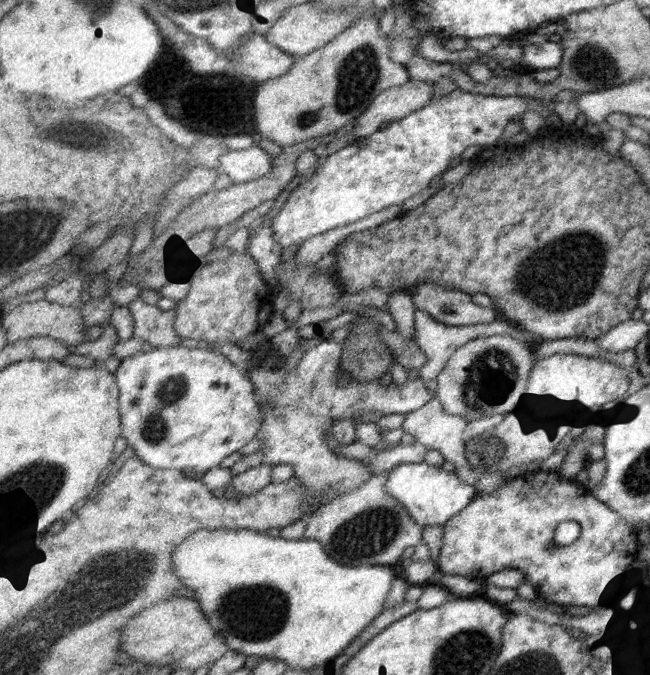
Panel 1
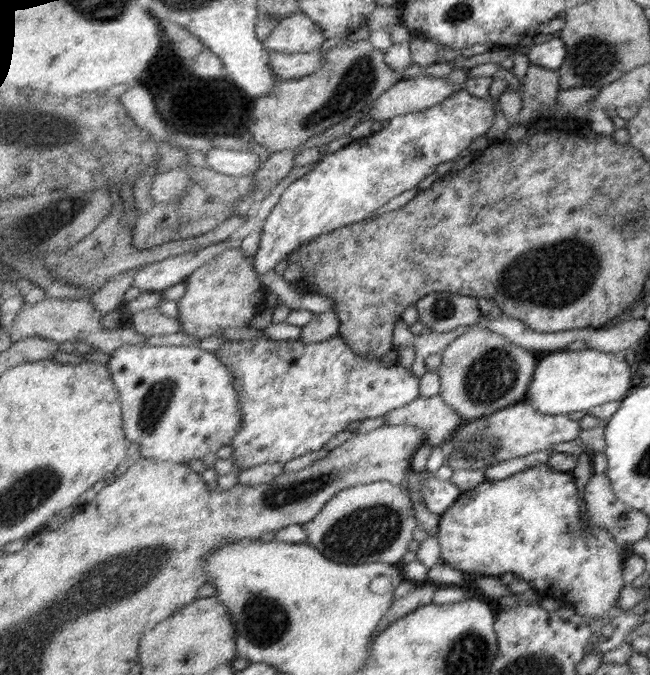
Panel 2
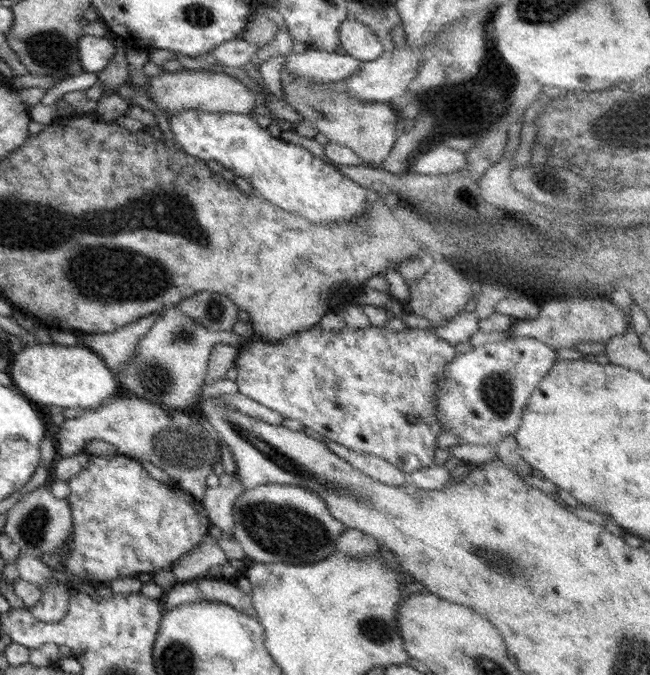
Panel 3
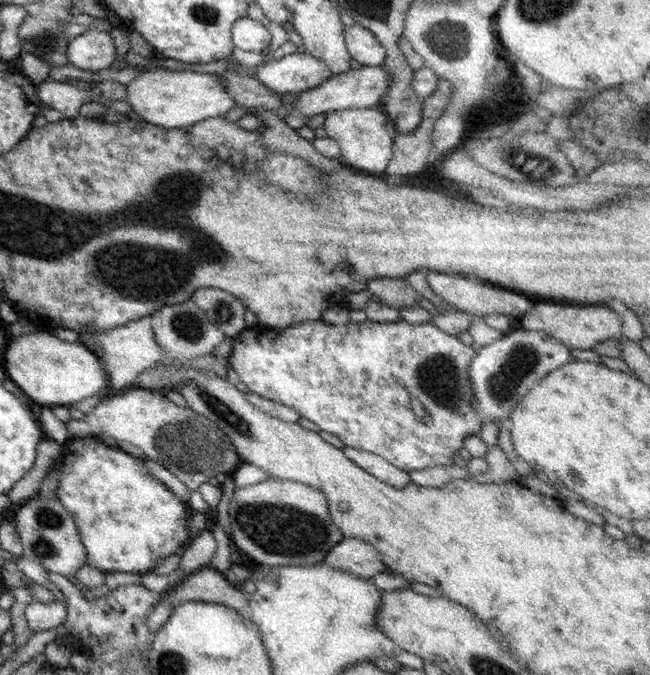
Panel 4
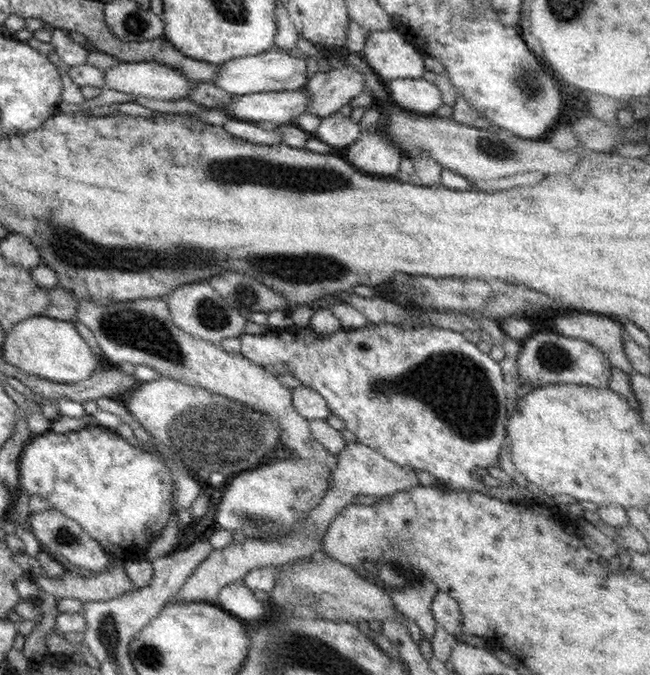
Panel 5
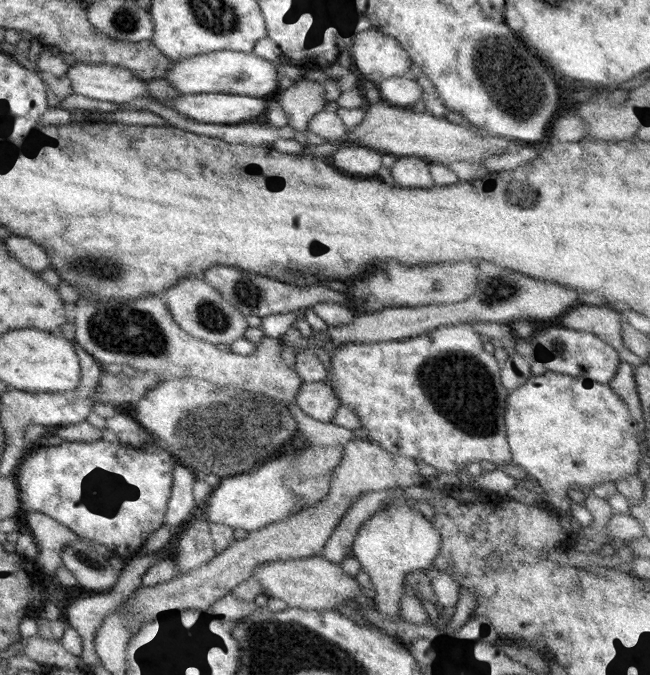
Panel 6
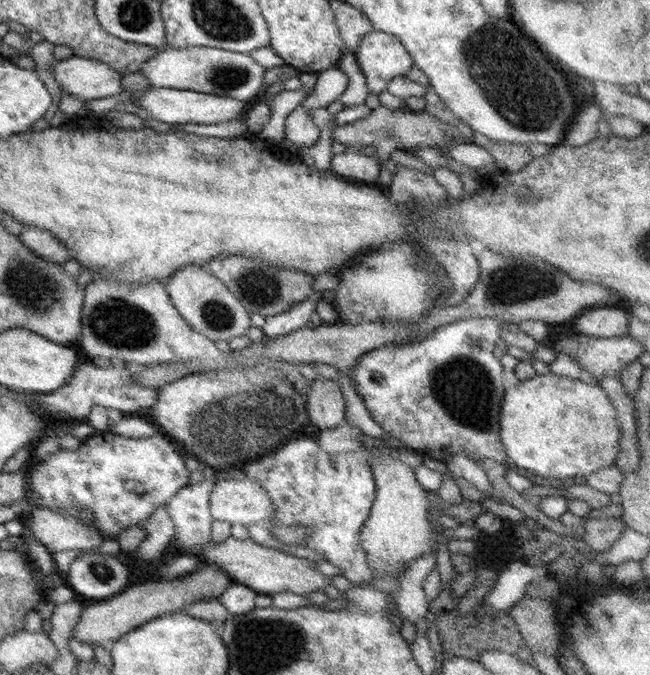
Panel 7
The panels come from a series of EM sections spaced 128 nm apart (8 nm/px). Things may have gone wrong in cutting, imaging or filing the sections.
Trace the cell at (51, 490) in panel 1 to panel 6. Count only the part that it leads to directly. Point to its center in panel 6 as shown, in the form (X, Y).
(565, 431)

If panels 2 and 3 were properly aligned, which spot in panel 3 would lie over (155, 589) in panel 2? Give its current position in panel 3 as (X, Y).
(494, 589)

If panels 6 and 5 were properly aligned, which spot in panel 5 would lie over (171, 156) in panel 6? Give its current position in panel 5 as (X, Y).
(185, 151)

